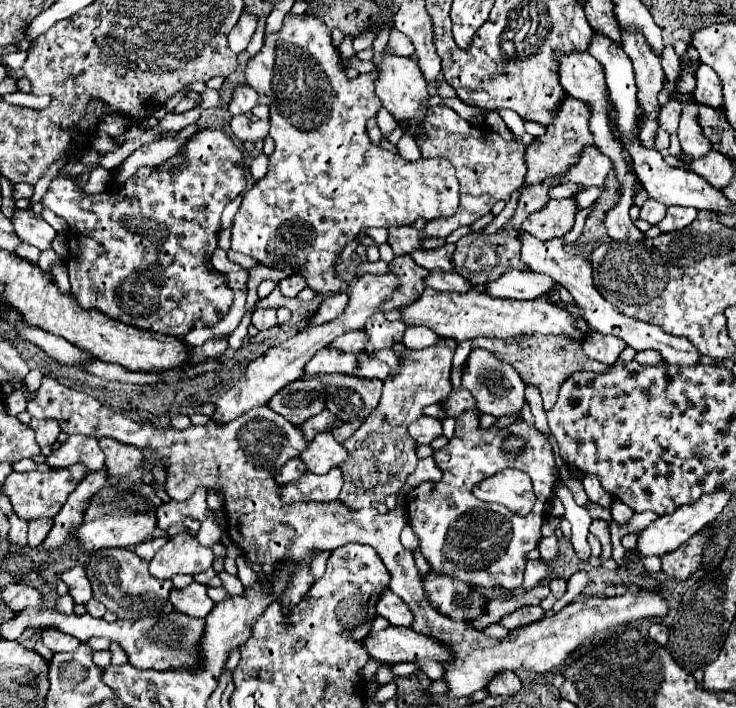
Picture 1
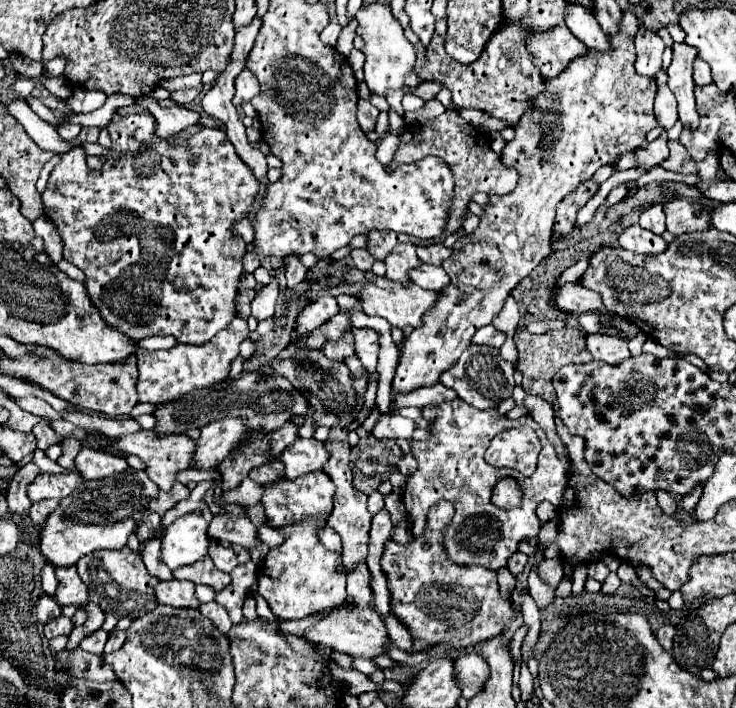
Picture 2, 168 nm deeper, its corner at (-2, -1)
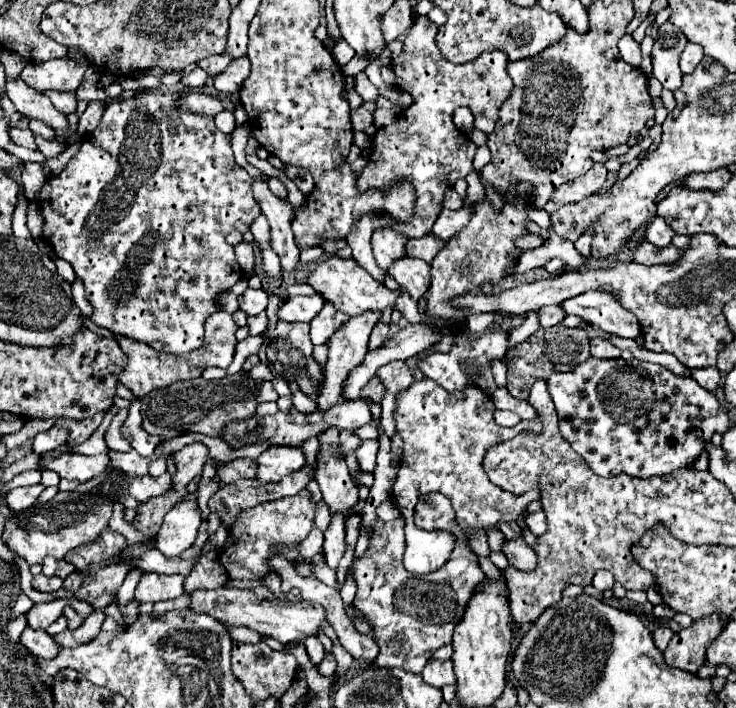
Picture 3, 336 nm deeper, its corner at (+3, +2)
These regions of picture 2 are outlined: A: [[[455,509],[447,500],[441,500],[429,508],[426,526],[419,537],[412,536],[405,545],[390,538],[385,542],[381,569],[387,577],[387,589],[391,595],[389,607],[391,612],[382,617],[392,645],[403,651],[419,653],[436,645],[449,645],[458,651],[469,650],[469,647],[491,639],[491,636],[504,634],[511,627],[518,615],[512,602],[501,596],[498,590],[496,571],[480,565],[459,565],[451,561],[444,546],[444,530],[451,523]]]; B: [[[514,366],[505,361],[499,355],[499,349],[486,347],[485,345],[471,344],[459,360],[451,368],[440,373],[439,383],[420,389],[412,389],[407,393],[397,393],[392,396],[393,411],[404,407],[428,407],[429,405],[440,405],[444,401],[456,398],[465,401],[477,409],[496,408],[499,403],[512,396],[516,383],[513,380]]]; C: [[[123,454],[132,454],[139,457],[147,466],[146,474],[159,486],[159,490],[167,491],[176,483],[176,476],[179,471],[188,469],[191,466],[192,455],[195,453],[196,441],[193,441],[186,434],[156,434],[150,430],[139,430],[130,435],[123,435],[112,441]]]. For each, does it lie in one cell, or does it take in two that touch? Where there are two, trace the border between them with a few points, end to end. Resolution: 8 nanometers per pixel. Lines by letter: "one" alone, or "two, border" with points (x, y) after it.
A: two, border (391, 612), (408, 632), (412, 640), (411, 651)
B: two, border (440, 381), (450, 388), (457, 397)
C: one

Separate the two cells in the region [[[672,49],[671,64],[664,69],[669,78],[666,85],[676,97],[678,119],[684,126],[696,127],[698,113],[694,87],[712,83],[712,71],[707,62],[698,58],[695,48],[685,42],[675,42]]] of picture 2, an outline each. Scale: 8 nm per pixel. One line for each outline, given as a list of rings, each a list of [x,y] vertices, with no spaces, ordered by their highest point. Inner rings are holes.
[[[675,42],[672,49],[671,64],[664,69],[669,78],[666,85],[676,97],[678,119],[684,126],[696,127],[698,113],[694,95],[695,83],[692,81],[692,65],[698,55],[695,48],[685,42]]]
[[[694,59],[692,65],[692,81],[695,83],[695,86],[709,85],[709,83],[713,82],[710,66],[703,59]]]

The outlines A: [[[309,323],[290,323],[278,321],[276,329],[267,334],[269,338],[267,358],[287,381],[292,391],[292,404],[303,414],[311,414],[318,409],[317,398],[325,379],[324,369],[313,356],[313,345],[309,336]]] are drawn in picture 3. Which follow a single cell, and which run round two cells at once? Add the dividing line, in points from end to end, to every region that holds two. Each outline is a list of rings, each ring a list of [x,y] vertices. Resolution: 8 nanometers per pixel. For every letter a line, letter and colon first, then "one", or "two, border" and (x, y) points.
A: two, border (287, 382), (293, 381), (308, 397), (316, 401)

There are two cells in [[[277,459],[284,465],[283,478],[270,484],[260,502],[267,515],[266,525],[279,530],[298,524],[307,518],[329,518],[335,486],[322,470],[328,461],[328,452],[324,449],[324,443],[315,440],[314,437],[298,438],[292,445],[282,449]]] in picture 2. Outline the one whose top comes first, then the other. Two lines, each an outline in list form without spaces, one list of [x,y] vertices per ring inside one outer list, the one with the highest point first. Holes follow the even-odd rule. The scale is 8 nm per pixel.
[[[298,438],[292,445],[282,449],[277,458],[284,465],[283,478],[295,481],[306,473],[322,471],[328,461],[324,443],[311,438]]]
[[[323,470],[306,473],[295,481],[289,481],[285,478],[275,481],[270,484],[270,488],[266,489],[260,502],[265,508],[265,515],[267,515],[266,525],[279,530],[298,524],[307,518],[329,518],[332,512],[334,493],[335,486],[332,485],[331,479]]]

